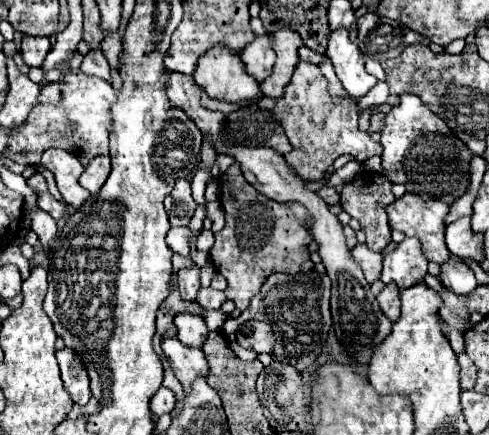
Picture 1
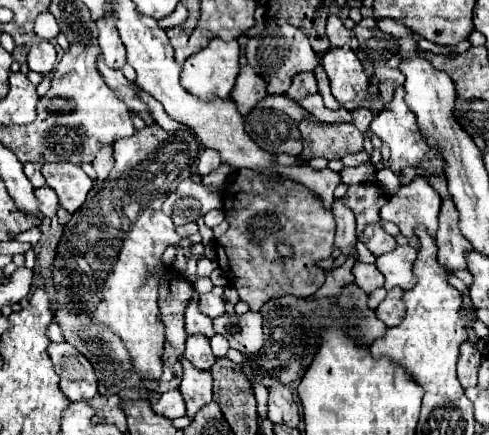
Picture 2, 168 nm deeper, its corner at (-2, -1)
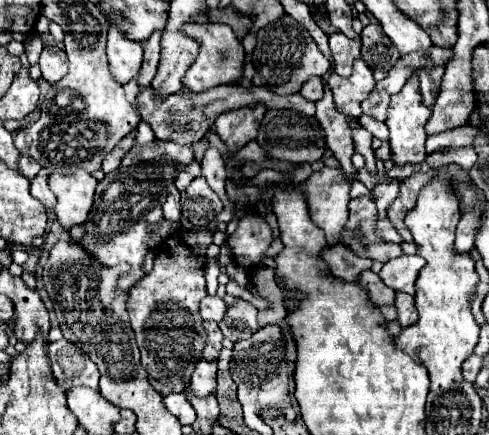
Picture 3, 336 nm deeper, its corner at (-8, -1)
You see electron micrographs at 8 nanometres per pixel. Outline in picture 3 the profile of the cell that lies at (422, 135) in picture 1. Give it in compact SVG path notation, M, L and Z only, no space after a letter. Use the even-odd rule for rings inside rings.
M412 76L404 88L392 96L390 108L388 108L388 118L386 126L390 130L390 148L392 148L392 162L394 166L404 166L404 164L420 164L426 158L424 142L426 142L426 122L430 120L432 110L428 110L422 100L420 100L420 90L418 90L418 80Z

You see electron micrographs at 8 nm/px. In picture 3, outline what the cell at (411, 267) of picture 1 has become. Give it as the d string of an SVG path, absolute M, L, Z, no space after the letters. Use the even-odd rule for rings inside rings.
M402 254L400 258L388 260L382 266L380 278L384 280L386 286L390 286L396 292L414 294L414 284L416 284L416 278L418 278L424 264L426 264L426 260L420 256Z

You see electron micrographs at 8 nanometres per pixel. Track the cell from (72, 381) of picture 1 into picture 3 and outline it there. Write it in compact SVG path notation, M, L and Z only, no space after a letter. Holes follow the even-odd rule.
M64 338L58 342L50 342L48 358L52 362L54 378L66 392L76 386L98 390L98 368L76 344Z

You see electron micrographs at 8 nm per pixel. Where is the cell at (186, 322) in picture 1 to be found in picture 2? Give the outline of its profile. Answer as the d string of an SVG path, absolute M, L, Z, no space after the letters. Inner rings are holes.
M188 336L184 356L198 370L210 370L216 360L210 350L210 342L204 336Z

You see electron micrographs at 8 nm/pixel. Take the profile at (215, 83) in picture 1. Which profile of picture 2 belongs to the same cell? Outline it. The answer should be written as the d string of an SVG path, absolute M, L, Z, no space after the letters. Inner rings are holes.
M212 38L206 48L202 48L200 52L194 54L194 60L186 60L180 82L190 94L194 94L202 100L212 100L212 98L228 100L230 92L236 84L236 76L240 72L238 56L240 56L240 48L238 48L236 40L234 42L224 42L220 38Z

